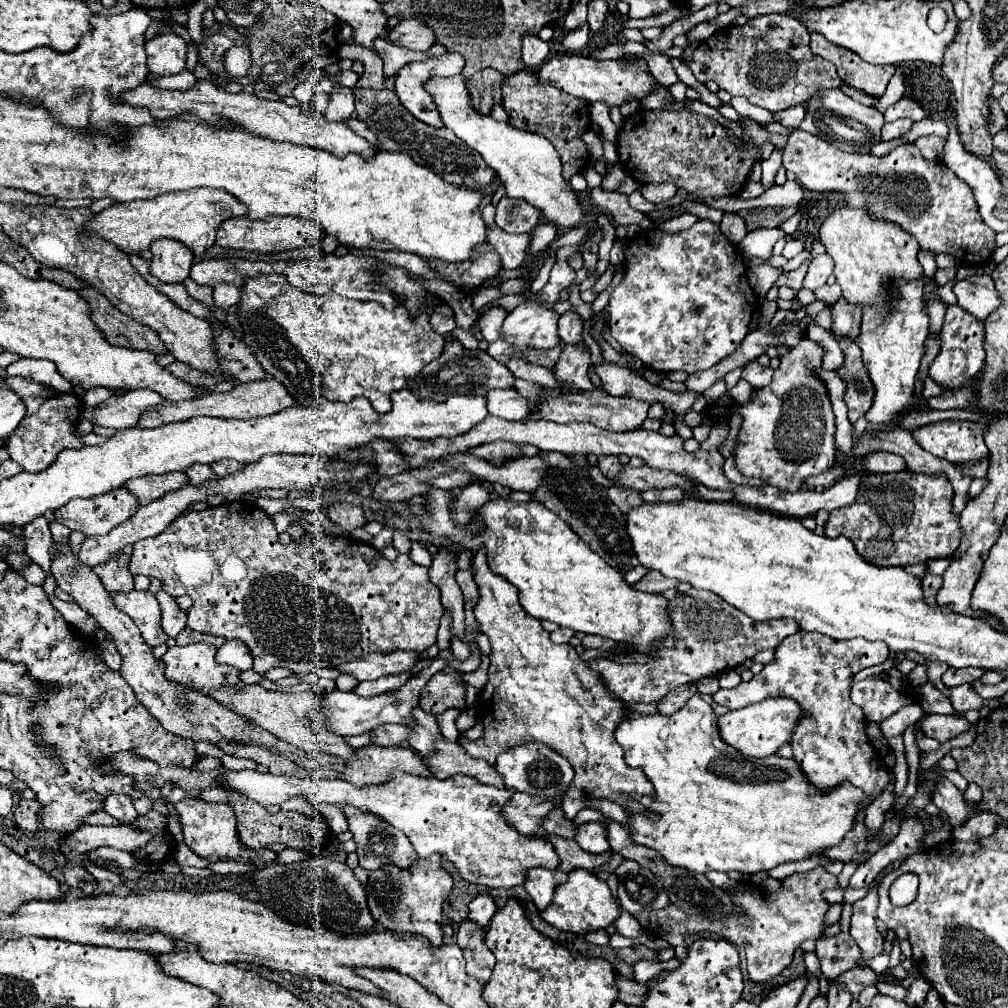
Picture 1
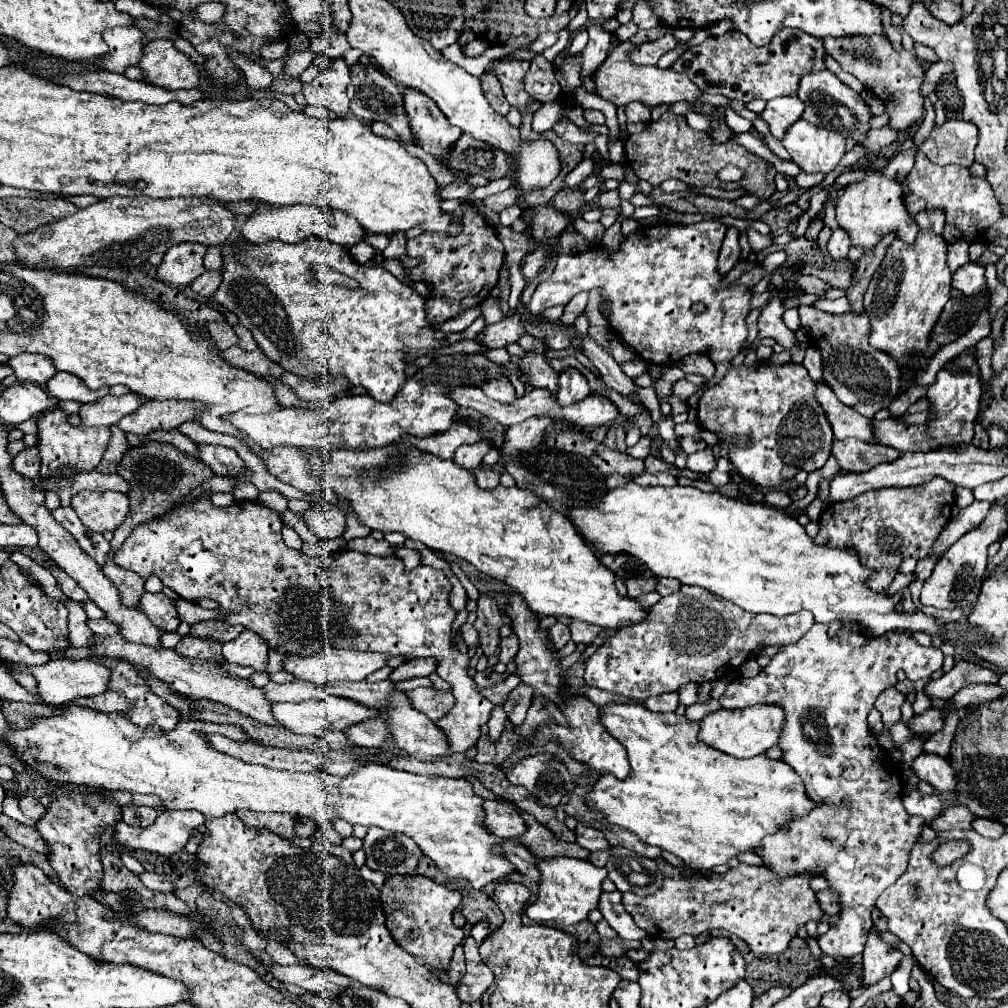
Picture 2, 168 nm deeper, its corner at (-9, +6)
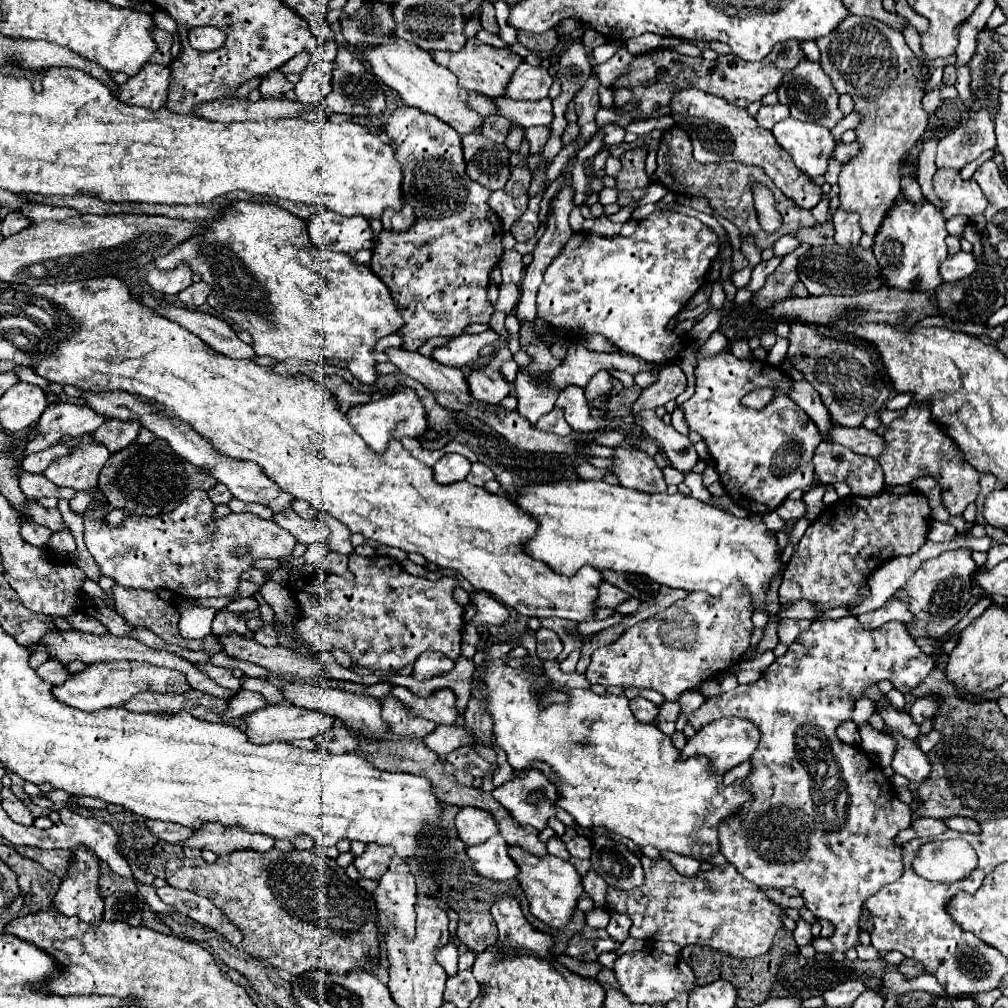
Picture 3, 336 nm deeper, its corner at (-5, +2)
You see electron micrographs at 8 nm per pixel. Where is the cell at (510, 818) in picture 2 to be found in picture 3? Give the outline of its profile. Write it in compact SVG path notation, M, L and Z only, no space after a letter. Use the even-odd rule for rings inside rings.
M463 807L455 817L457 837L469 847L487 841L493 833L499 833L493 815L477 807Z

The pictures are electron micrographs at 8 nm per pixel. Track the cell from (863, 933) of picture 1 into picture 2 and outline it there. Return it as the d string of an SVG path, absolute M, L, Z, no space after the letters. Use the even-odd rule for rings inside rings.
M871 929L869 939L865 943L865 951L863 951L863 971L865 973L863 973L861 983L865 987L877 985L883 977L889 977L897 969L901 959L903 959L901 951L883 943L877 935L877 929Z

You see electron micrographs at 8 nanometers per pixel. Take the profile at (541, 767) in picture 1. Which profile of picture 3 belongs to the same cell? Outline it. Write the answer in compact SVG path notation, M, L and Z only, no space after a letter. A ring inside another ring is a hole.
M529 769L525 777L513 777L491 793L521 825L545 829L547 819L555 815L557 787L537 769Z

